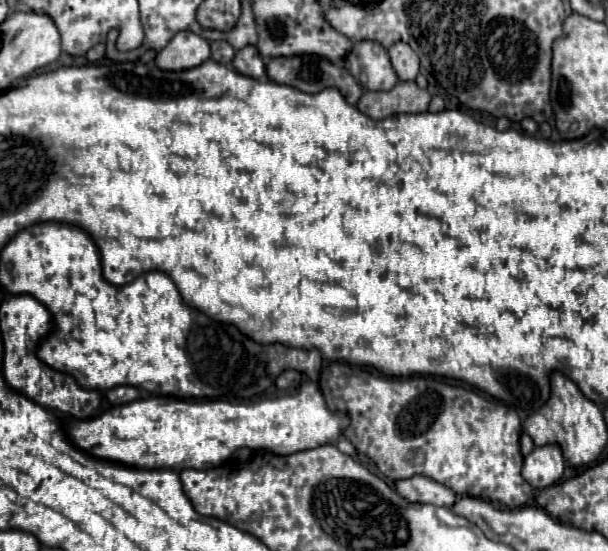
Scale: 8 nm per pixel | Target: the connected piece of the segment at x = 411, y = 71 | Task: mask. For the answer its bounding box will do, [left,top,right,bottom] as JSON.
[389,42,419,80]

